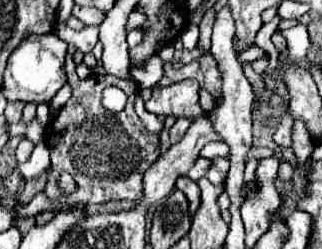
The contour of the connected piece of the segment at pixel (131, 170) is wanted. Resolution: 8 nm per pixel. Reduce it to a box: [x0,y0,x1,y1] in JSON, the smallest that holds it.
[45,53,159,207]

